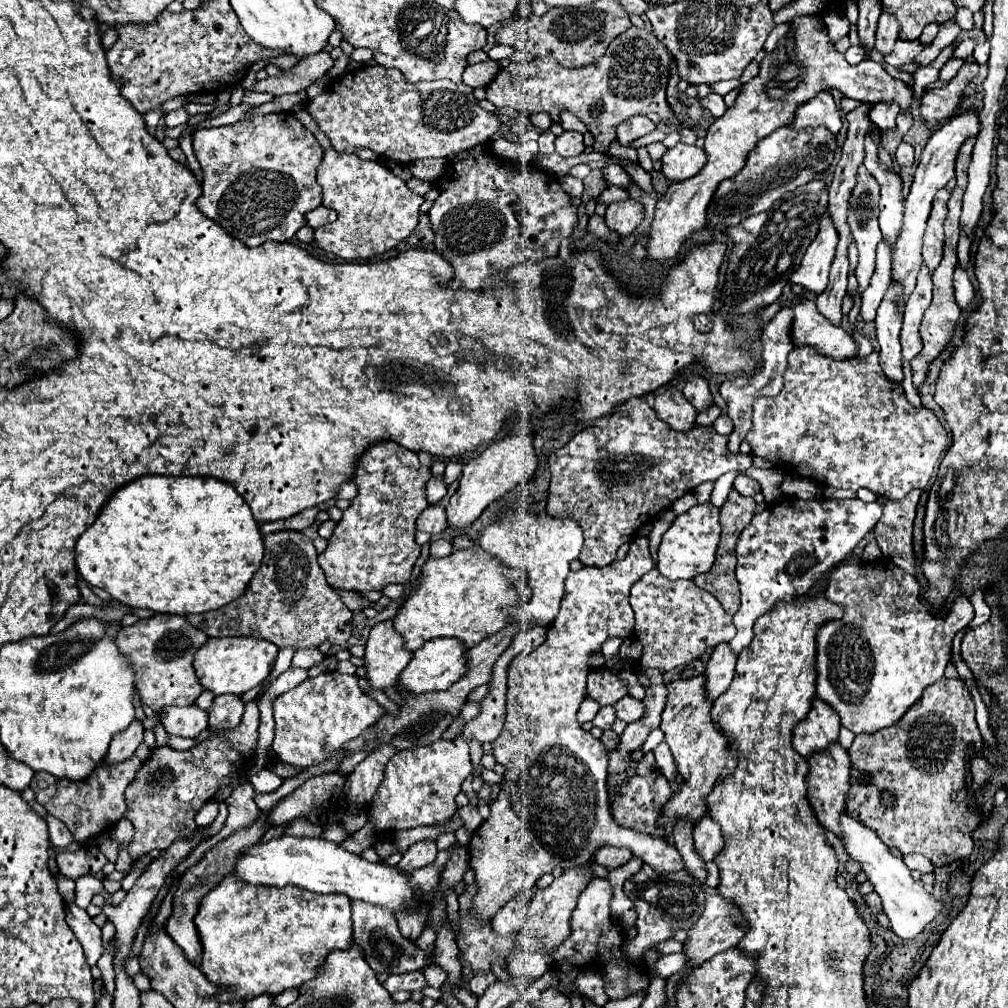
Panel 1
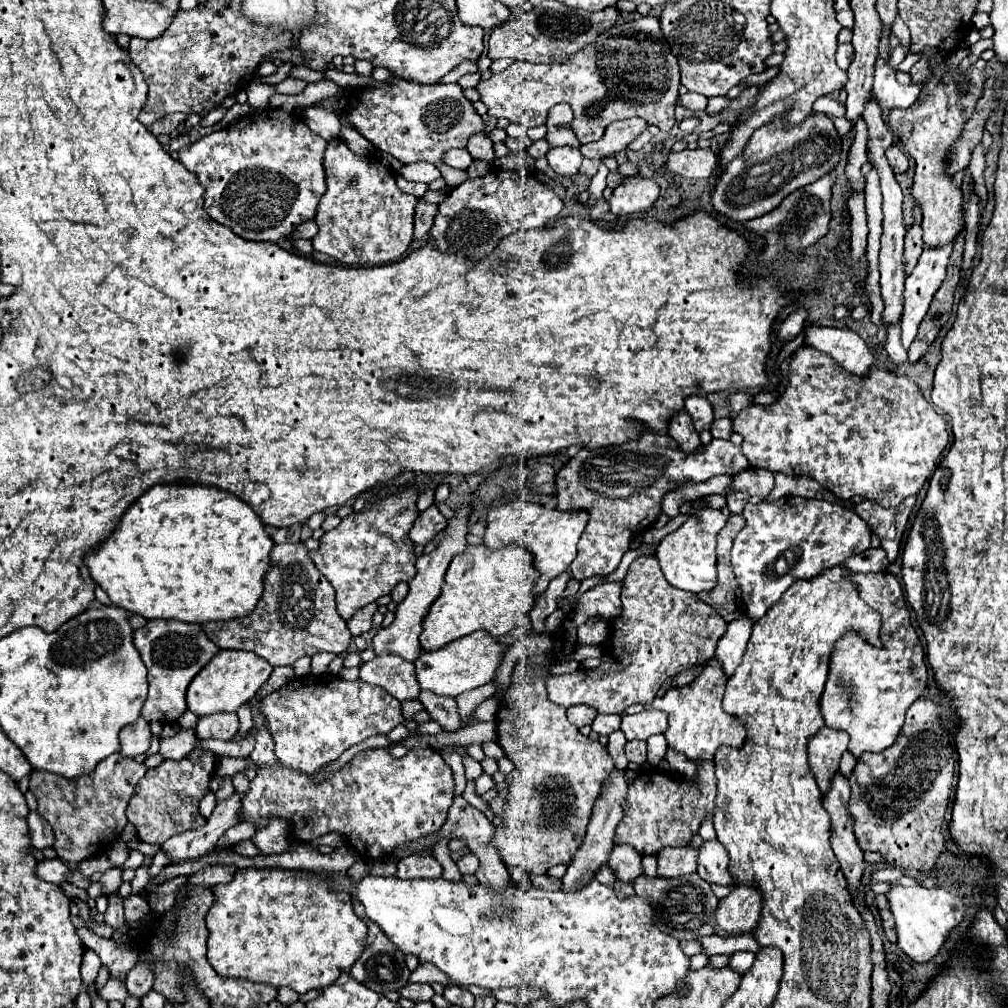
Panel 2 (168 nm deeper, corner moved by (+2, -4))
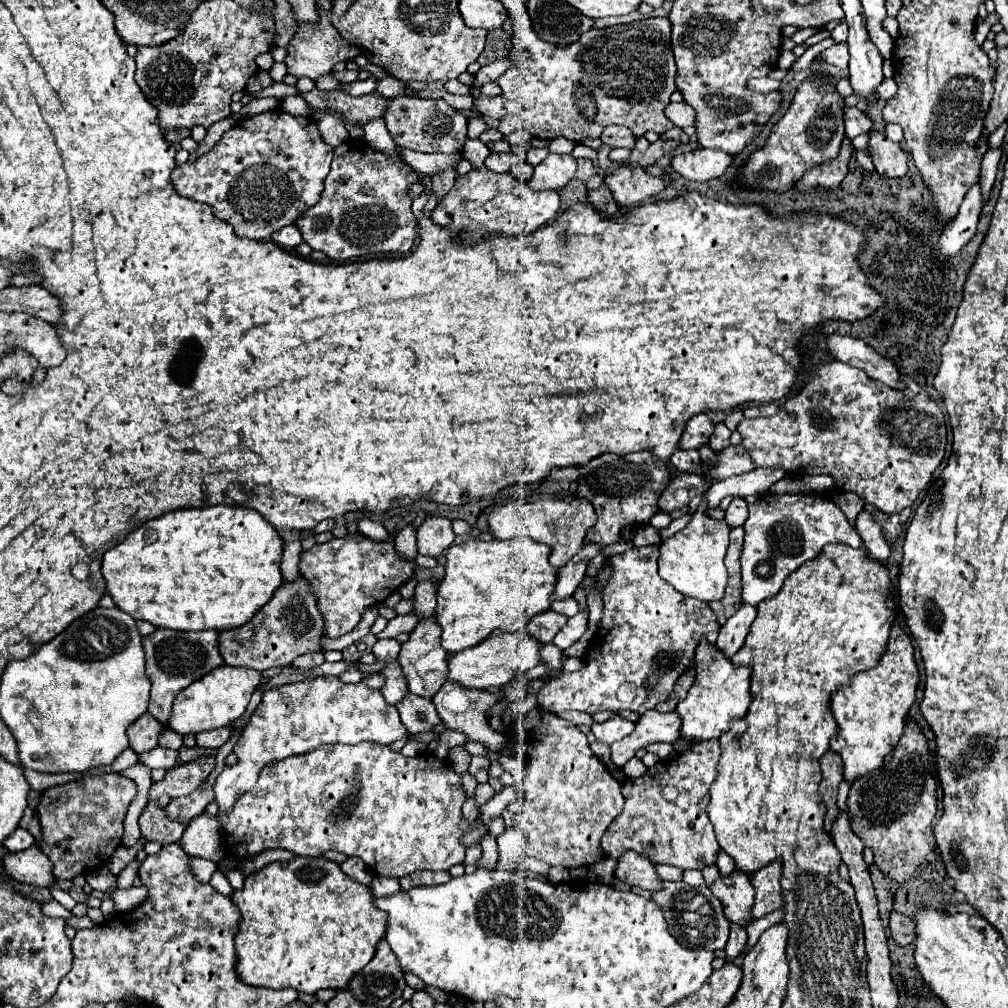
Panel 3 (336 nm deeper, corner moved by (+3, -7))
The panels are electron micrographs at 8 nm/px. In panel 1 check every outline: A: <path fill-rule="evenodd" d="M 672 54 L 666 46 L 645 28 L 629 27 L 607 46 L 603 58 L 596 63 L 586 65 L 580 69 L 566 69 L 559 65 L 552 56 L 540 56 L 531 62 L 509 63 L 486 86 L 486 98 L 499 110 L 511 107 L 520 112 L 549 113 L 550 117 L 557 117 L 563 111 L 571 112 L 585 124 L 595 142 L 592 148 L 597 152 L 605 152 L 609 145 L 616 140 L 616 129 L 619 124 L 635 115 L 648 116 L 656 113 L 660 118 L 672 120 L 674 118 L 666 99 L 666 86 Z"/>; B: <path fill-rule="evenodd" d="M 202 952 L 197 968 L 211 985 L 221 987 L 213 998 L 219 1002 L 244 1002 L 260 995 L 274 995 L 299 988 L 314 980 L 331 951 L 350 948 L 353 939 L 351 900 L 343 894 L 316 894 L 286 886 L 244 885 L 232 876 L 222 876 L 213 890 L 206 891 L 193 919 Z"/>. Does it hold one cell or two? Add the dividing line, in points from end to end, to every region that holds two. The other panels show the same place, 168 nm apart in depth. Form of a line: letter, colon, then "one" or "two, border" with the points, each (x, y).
A: one
B: one

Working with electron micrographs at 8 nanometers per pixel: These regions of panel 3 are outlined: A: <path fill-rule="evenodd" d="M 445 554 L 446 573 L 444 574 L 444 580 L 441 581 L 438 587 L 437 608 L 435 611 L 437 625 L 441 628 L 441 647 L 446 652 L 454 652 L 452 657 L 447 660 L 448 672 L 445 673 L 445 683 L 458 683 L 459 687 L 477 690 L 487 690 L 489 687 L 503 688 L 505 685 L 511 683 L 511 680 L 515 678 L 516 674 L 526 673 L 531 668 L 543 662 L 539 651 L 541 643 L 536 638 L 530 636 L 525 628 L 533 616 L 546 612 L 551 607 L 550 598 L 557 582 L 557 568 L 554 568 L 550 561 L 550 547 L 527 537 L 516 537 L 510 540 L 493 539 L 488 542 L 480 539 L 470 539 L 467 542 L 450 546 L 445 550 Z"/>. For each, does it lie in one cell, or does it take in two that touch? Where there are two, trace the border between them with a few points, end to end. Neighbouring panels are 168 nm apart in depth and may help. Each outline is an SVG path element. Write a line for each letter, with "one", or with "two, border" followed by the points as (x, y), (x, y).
A: two, border (524, 629), (519, 631), (493, 630), (474, 645), (454, 653)

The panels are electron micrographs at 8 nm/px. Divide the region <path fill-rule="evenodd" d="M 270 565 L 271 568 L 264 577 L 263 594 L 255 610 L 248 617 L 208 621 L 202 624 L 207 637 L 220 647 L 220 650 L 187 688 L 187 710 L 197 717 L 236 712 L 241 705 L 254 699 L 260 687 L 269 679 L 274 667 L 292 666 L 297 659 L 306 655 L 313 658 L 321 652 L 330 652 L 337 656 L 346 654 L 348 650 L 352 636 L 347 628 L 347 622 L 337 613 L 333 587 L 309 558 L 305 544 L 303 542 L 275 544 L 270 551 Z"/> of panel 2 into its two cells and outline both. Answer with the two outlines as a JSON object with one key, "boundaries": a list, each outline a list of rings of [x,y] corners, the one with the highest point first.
{"boundaries":[[[[303,542],[275,544],[270,551],[270,565],[271,568],[264,577],[264,591],[255,610],[248,617],[208,621],[202,624],[207,637],[220,647],[220,650],[249,651],[265,659],[273,668],[292,666],[301,657],[308,655],[313,658],[321,652],[330,652],[336,656],[346,654],[352,641],[347,622],[337,613],[333,587],[309,558],[305,544]]],[[[219,650],[189,684],[186,692],[187,710],[200,718],[215,713],[236,712],[241,705],[254,699],[271,672],[273,667],[270,663],[249,651]]]]}

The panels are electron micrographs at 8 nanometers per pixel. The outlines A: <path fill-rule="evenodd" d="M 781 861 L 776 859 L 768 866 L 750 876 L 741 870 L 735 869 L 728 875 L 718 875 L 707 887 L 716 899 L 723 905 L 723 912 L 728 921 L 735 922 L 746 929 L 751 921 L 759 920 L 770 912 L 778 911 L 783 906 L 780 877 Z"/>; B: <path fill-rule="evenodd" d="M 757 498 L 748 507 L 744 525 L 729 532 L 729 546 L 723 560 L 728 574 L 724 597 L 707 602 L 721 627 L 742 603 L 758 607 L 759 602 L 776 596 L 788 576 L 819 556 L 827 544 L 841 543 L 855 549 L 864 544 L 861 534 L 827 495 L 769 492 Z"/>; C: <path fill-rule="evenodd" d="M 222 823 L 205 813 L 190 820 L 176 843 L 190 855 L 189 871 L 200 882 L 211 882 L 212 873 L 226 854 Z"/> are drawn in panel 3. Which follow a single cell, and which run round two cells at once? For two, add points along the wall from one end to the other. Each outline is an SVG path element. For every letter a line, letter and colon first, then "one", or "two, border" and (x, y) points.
A: two, border (751, 876), (750, 882), (754, 891), (753, 902), (749, 911), (751, 920)
B: two, border (743, 526), (742, 547), (738, 558), (740, 564), (740, 595), (743, 602)
C: two, border (190, 857), (204, 857), (216, 865)

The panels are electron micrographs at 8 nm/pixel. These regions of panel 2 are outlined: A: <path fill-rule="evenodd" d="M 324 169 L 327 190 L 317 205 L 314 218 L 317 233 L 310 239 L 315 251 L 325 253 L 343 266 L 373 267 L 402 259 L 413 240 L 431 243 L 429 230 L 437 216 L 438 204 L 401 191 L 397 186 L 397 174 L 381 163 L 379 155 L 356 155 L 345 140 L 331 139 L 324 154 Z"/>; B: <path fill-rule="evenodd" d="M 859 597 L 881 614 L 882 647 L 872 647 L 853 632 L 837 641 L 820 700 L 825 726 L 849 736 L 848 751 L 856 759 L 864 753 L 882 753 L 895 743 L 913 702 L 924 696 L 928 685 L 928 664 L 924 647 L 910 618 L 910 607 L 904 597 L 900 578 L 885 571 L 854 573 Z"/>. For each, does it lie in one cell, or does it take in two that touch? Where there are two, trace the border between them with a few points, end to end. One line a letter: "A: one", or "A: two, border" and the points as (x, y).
A: two, border (418, 198), (413, 212), (414, 239)
B: one

